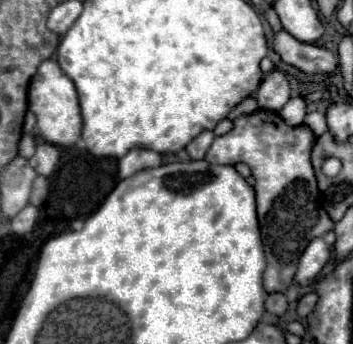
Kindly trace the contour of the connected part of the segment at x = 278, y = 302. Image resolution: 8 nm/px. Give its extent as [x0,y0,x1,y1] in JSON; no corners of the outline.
[265,293,287,315]

